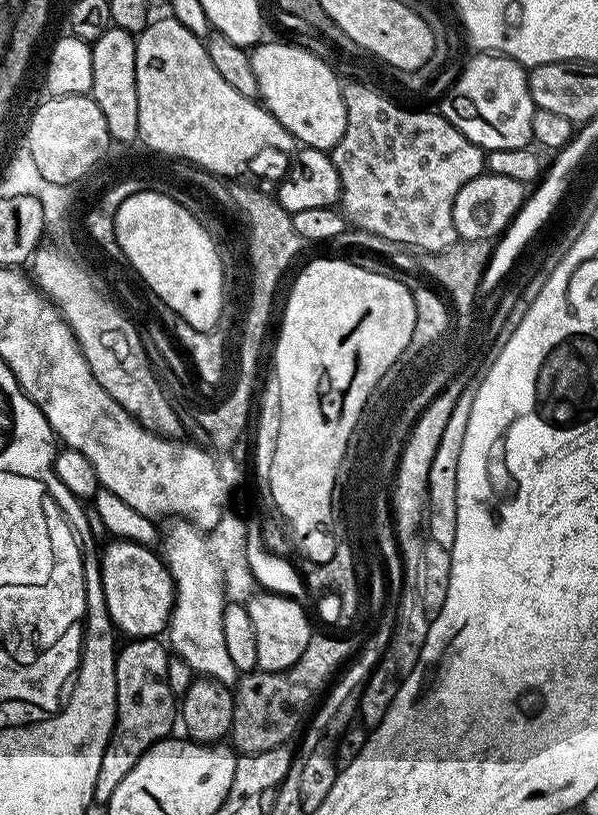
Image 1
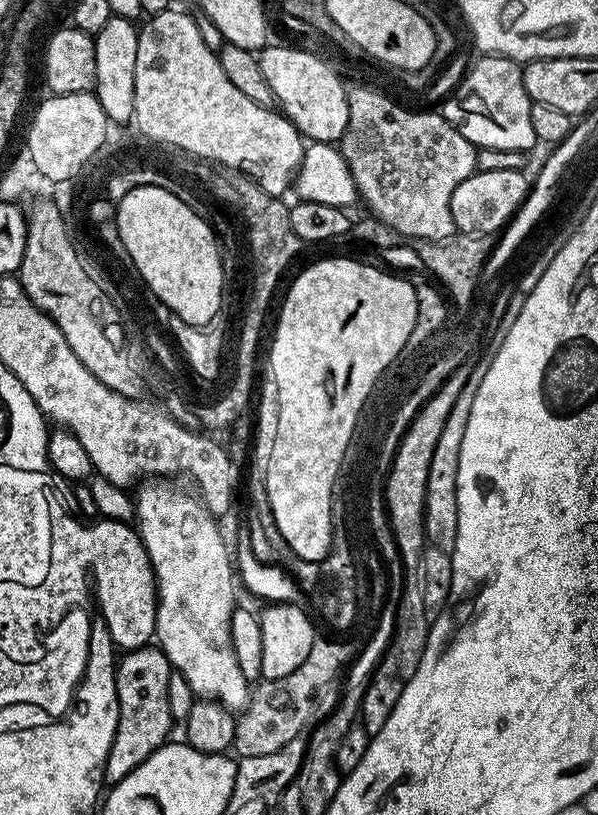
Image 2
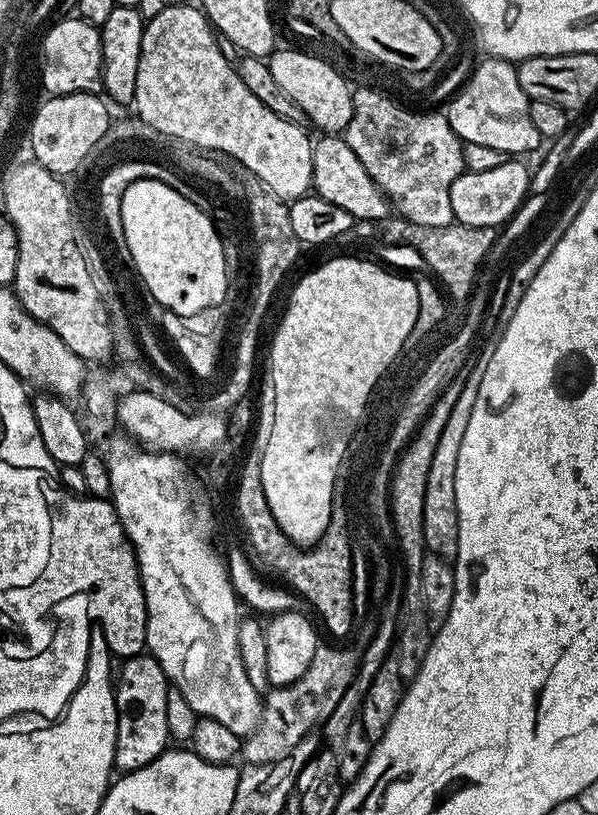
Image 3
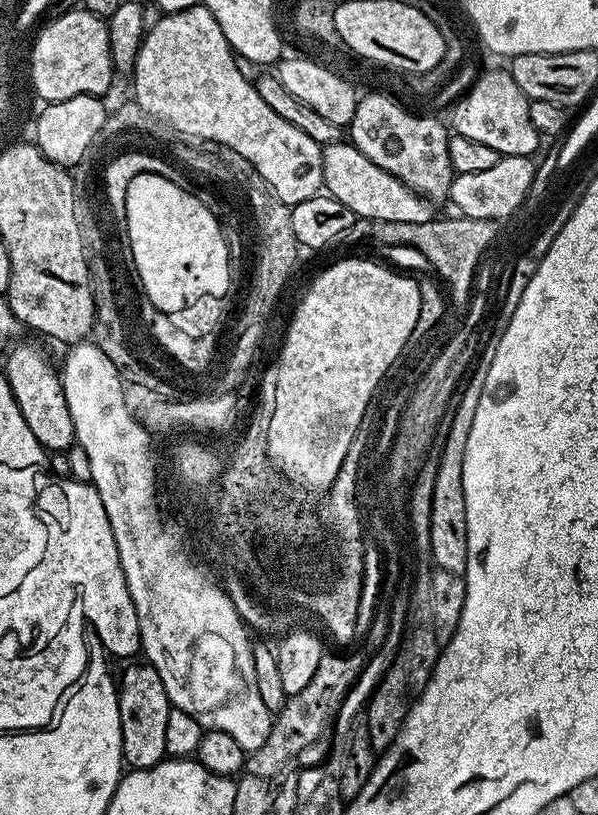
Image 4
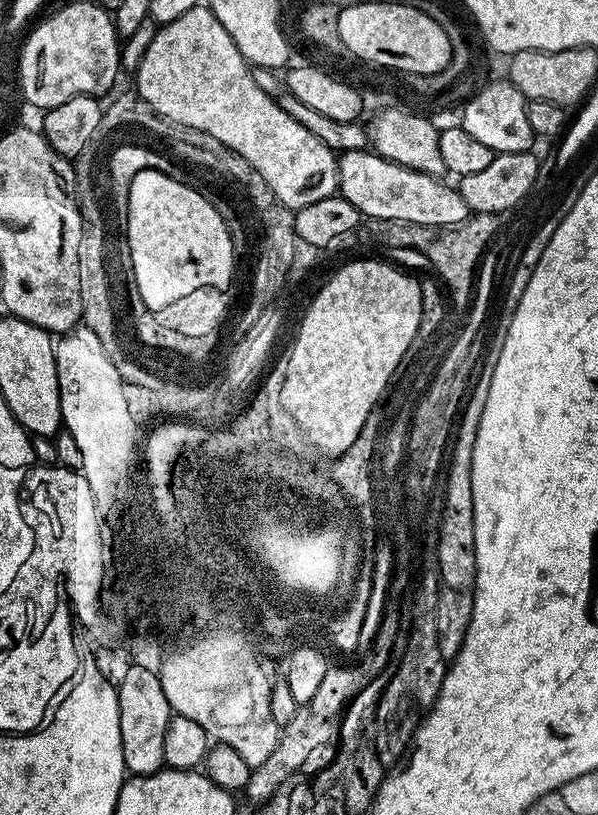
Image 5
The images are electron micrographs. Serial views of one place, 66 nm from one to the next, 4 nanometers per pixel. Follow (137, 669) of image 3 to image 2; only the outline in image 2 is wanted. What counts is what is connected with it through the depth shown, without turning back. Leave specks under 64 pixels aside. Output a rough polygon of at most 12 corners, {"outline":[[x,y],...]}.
{"outline":[[159,646],[116,665],[118,726],[104,779],[122,782],[169,739]]}

